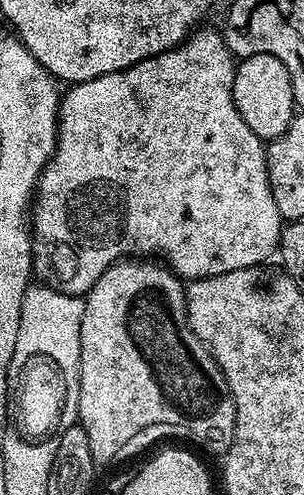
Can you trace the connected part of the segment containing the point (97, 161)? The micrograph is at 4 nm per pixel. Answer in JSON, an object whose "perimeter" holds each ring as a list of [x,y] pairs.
{"perimeter":[[[199,27],[190,33],[185,40],[176,48],[170,49],[168,52],[161,52],[158,56],[153,56],[147,60],[141,60],[139,64],[133,64],[130,68],[125,68],[119,72],[112,74],[104,74],[100,78],[92,78],[83,84],[75,84],[69,89],[70,93],[63,95],[60,100],[58,109],[58,144],[54,147],[54,155],[50,157],[46,163],[46,169],[42,171],[42,175],[38,178],[38,187],[36,189],[36,199],[32,204],[32,247],[34,249],[34,268],[50,272],[53,287],[59,292],[67,292],[70,296],[82,296],[89,292],[92,285],[100,278],[100,274],[104,274],[104,270],[108,270],[112,265],[119,263],[123,258],[130,258],[133,252],[159,252],[162,256],[170,259],[170,264],[174,267],[174,272],[178,276],[183,276],[183,281],[203,280],[206,276],[215,276],[216,274],[228,274],[232,270],[244,270],[245,268],[257,269],[258,264],[262,264],[270,255],[278,252],[278,239],[282,233],[283,219],[280,210],[276,210],[276,198],[272,198],[272,186],[268,180],[266,173],[266,144],[256,134],[252,134],[252,130],[248,130],[248,122],[244,122],[244,118],[240,118],[240,110],[236,110],[234,105],[234,69],[236,67],[236,57],[231,54],[226,45],[225,38],[222,37],[221,31]]]}

